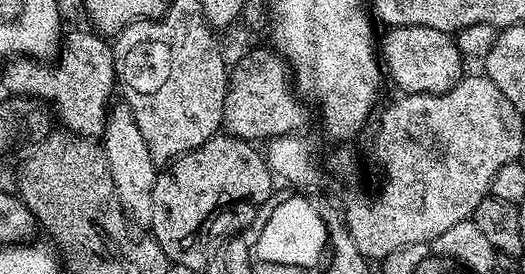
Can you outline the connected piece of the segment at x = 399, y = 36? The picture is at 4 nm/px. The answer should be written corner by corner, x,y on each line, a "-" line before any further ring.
430,26
389,27
382,36
382,64
386,76
393,80
404,94
442,94
449,92
466,75
466,59
460,52
457,41
442,30
430,30

